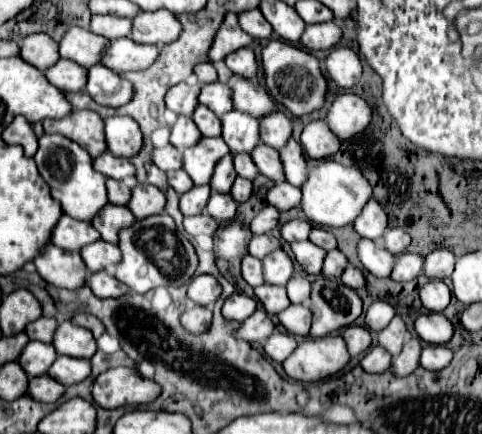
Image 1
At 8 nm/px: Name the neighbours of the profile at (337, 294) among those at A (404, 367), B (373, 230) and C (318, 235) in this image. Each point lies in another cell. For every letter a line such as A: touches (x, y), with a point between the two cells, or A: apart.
A: apart
B: apart
C: apart

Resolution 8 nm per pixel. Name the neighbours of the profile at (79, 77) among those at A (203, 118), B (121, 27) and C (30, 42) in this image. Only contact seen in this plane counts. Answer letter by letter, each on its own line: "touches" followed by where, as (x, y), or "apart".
A: apart
B: apart
C: touches (51, 66)

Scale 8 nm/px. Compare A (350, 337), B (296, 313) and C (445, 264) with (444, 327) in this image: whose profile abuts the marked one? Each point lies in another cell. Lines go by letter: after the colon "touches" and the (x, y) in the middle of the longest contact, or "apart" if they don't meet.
A: apart
B: apart
C: apart

